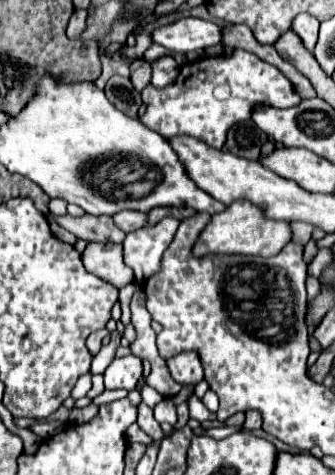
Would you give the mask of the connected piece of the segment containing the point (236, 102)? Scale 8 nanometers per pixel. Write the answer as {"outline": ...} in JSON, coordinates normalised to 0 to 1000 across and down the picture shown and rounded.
{"outline":[[[699,103],[687,116],[609,120],[597,128],[555,133],[537,141],[531,166],[496,187],[436,179],[418,200],[436,221],[436,238],[418,255],[448,272],[496,293],[531,284],[585,288],[639,314],[669,309],[681,272],[710,255],[746,251],[764,221],[848,229],[896,217],[878,179],[818,137],[800,137],[728,103]]]}

